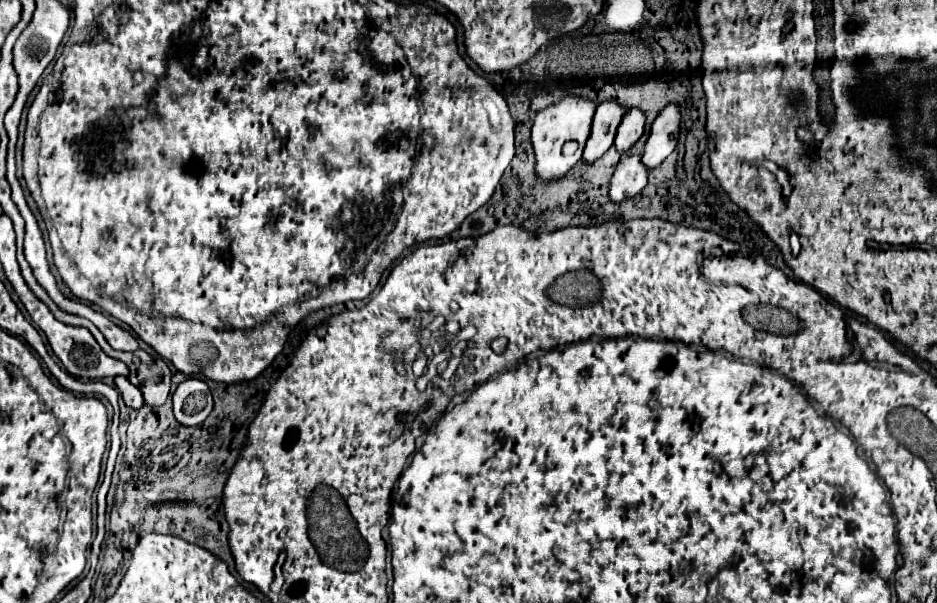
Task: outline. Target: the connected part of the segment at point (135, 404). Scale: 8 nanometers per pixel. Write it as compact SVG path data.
M116 376L114 382L116 382L116 388L120 390L126 406L130 406L130 408L142 408L144 406L144 398L142 398L140 388L136 388L126 376Z

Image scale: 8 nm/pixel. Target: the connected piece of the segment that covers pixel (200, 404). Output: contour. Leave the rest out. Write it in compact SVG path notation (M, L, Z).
M186 378L178 384L174 396L174 416L184 426L200 426L212 412L212 394L204 380Z

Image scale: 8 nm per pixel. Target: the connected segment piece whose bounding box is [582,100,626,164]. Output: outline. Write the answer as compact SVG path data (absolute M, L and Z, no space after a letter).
M612 100L598 104L594 122L592 122L592 134L590 134L584 154L582 154L584 164L594 164L598 158L602 158L608 152L608 148L614 144L614 134L616 134L616 128L618 128L624 112L626 112L626 108Z

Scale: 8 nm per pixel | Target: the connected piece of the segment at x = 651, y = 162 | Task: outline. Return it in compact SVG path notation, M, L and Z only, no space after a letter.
M676 104L666 106L654 120L642 154L642 164L648 170L660 166L668 158L668 154L672 154L672 150L676 148L680 130L678 124L680 124L680 108Z

